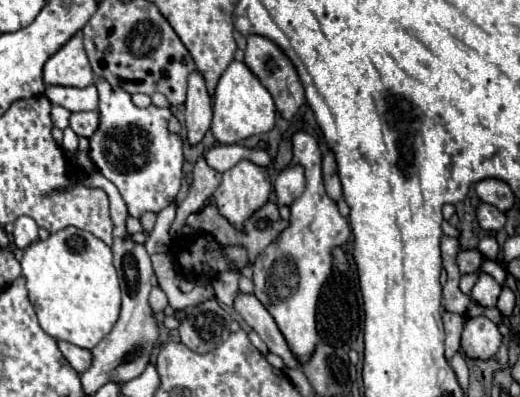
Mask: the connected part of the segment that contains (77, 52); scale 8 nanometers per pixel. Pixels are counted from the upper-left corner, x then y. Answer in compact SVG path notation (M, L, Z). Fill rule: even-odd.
M76 32L46 64L44 84L46 86L76 86L84 88L94 82L88 56L82 44L82 32Z

